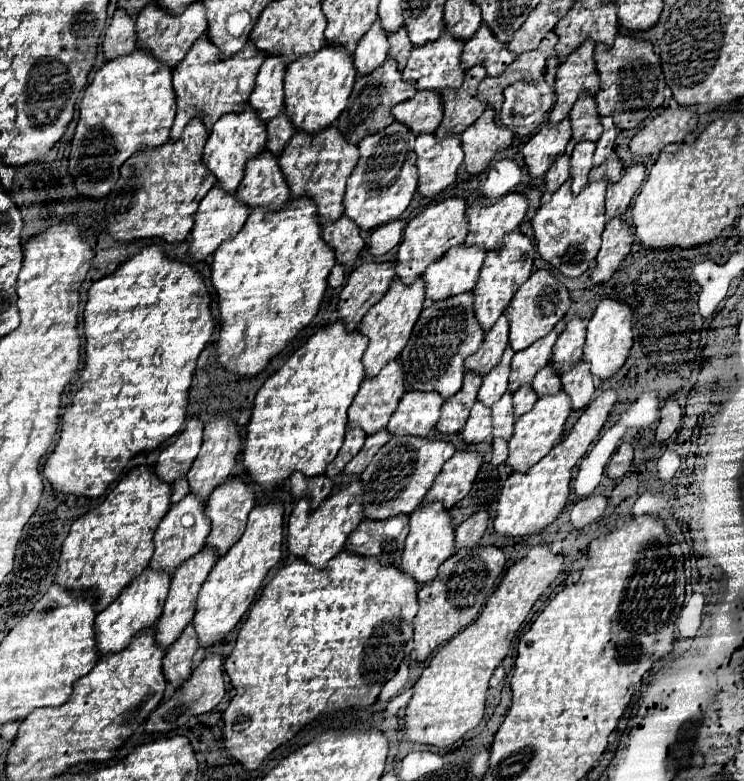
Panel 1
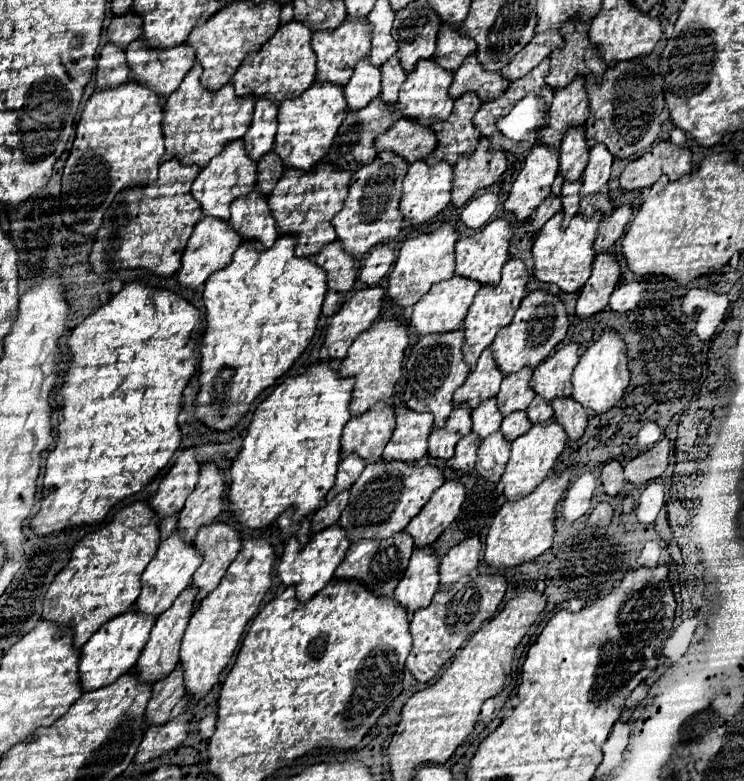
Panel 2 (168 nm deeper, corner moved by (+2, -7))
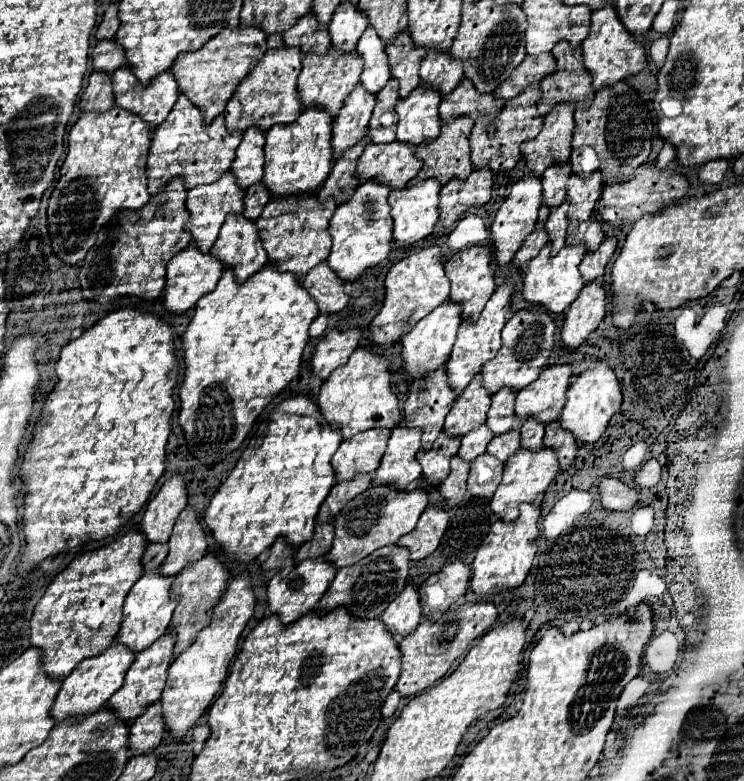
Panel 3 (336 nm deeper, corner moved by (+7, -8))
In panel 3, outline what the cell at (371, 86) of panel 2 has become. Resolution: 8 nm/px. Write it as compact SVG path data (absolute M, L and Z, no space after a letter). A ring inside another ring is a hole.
M360 83L348 95L340 115L334 119L334 125L332 125L334 159L342 157L344 151L348 151L352 145L364 139L364 135L368 133L368 121L370 121L374 103L376 103L374 97L368 91L364 91Z

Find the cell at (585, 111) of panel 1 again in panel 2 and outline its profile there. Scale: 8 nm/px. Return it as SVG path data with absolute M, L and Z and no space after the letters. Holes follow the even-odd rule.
M583 126L569 128L569 132L565 132L561 142L559 172L567 180L577 180L583 174L587 160L589 160L589 144L585 138L585 128Z

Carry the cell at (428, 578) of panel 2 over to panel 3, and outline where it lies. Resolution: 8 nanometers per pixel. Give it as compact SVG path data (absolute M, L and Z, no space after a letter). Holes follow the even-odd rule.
M408 585L388 605L388 609L382 615L382 623L390 629L390 633L394 633L394 637L406 637L414 633L420 619L422 619L420 599L418 599L418 591L412 585Z

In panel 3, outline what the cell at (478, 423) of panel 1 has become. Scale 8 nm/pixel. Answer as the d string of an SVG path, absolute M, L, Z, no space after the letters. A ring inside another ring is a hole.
M458 455L452 457L452 469L450 469L450 475L446 477L446 481L440 485L440 493L442 493L442 499L448 507L456 507L464 493L466 493L466 479L468 479L468 471L470 471L470 465L466 461L462 461Z

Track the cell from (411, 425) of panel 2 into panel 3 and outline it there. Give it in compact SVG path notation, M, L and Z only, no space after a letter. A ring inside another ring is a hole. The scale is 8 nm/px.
M392 429L388 449L374 473L372 485L390 485L398 491L408 489L408 485L422 475L422 469L416 461L416 453L420 451L420 437L420 429Z

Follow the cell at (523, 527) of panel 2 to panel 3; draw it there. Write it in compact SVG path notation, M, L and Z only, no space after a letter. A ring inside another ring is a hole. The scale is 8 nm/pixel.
M524 503L524 505L520 505L518 521L514 521L514 523L496 521L492 525L488 537L482 541L482 547L478 547L474 563L472 563L470 587L476 595L486 597L486 595L494 595L498 591L510 591L524 583L524 579L532 567L534 555L538 551L538 545L536 545L538 517L540 517L540 509L536 505Z

